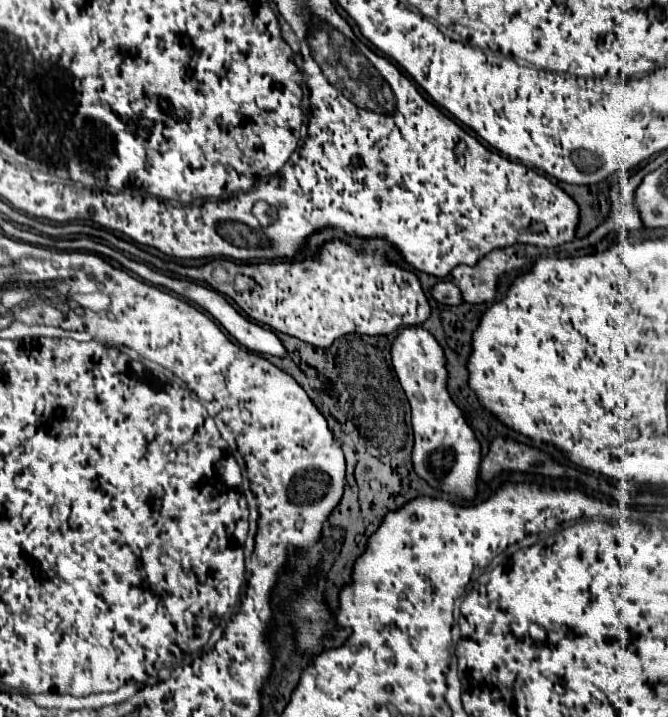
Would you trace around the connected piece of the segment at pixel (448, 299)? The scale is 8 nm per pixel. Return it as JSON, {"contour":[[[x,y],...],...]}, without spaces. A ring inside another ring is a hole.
{"contour":[[[438,281],[430,289],[430,295],[436,303],[442,303],[442,305],[458,305],[460,303],[460,293],[452,281]]]}

